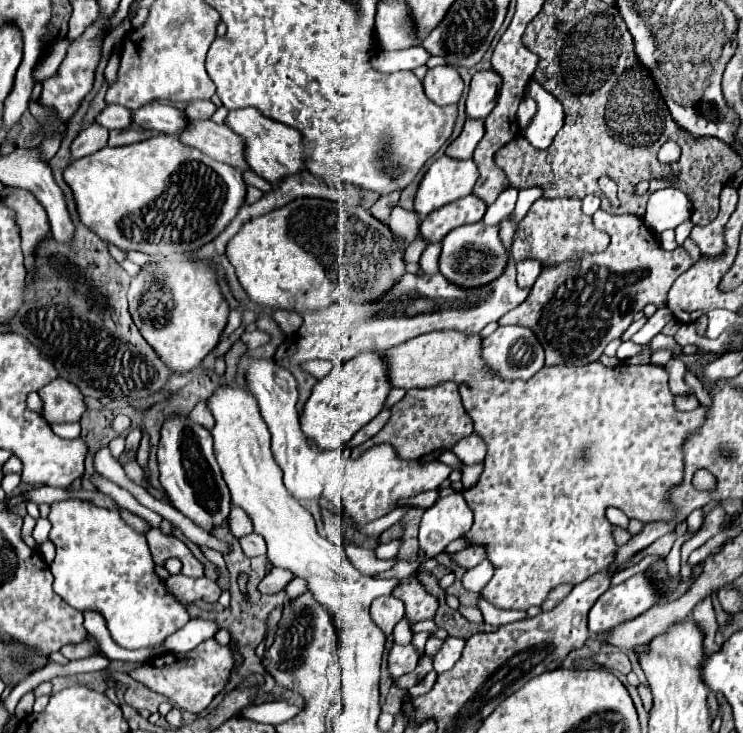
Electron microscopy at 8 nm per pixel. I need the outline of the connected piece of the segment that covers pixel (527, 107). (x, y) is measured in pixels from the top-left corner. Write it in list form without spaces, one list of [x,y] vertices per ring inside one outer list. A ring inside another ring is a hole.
[[[528,96],[520,102],[520,108],[518,108],[518,124],[520,124],[520,130],[524,134],[524,130],[528,128],[530,120],[534,118],[534,112],[536,112],[536,102]]]

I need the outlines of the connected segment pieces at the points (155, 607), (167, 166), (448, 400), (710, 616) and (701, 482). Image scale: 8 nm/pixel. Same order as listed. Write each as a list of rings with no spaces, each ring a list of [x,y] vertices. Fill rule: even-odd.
[[[66,500],[66,502],[52,504],[48,518],[52,522],[50,540],[56,544],[56,558],[50,566],[54,574],[54,592],[62,596],[62,600],[66,600],[72,608],[78,608],[80,612],[86,612],[86,610],[98,612],[106,620],[110,636],[118,646],[128,650],[158,646],[166,636],[174,634],[190,620],[186,608],[170,594],[164,580],[160,580],[160,576],[156,574],[154,570],[156,564],[152,562],[146,534],[136,532],[130,524],[124,522],[124,518],[118,512],[98,508],[90,502]],[[118,580],[124,580],[122,588],[114,588],[114,584],[116,586],[120,584]]]
[[[166,134],[152,136],[150,140],[136,142],[132,146],[106,146],[86,158],[74,160],[64,170],[64,180],[74,192],[80,220],[90,230],[94,230],[104,242],[110,242],[120,250],[140,250],[144,254],[184,254],[200,250],[232,222],[232,218],[238,214],[238,208],[246,200],[248,188],[240,170],[214,160],[192,146],[182,144],[176,136]]]
[[[454,382],[438,384],[434,388],[414,388],[408,390],[398,404],[392,406],[392,418],[388,424],[372,440],[352,450],[352,458],[362,456],[362,452],[374,444],[390,444],[404,460],[418,460],[436,448],[452,448],[458,440],[470,436],[472,432],[472,420],[462,406],[458,386]]]
[[[711,596],[706,597],[699,602],[692,612],[692,617],[696,620],[702,632],[704,632],[704,648],[708,653],[718,652],[722,645],[714,642],[715,634],[718,630],[718,624],[715,617]]]
[[[698,470],[696,472],[696,476],[694,476],[694,486],[698,488],[698,490],[712,490],[714,488],[714,476],[710,474],[710,472],[702,472],[702,470]]]

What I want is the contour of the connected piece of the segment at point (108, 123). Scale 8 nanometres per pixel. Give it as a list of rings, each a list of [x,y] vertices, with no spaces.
[[[110,104],[106,106],[98,118],[96,118],[98,124],[102,124],[104,128],[108,130],[124,130],[132,124],[132,110],[126,108],[126,106],[118,106],[118,104]]]

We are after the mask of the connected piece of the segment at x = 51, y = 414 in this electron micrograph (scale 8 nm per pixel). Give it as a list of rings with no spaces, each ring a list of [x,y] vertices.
[[[56,378],[38,392],[44,400],[44,420],[46,422],[80,422],[86,412],[86,402],[76,384]]]

